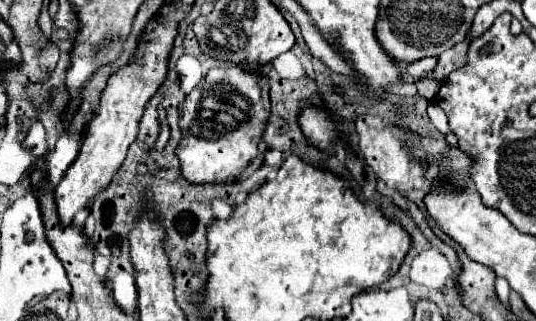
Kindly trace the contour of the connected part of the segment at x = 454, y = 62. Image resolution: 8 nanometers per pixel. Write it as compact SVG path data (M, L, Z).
M464 40L464 42L460 42L460 44L456 44L456 46L452 46L452 50L446 50L444 54L440 54L438 56L438 66L432 70L432 72L428 72L428 74L424 74L424 78L434 78L434 80L444 80L444 78L448 78L448 74L452 72L452 70L458 70L460 66L464 66L466 64L466 54L468 54L468 40Z

